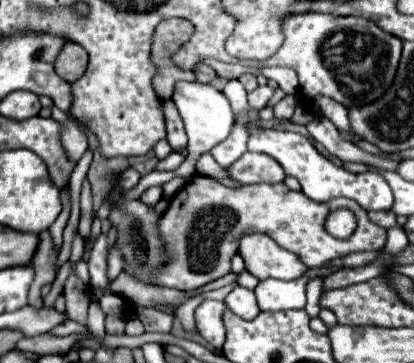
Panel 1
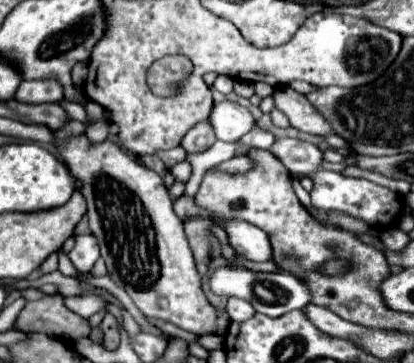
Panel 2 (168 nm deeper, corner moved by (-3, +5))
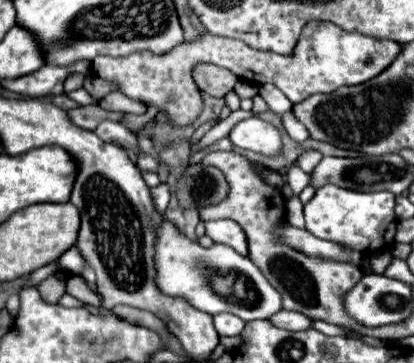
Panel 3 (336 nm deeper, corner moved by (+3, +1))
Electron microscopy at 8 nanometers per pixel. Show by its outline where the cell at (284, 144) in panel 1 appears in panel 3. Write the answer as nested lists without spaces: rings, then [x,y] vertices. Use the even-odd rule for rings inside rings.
[[[324,185],[316,191],[310,203],[304,205],[306,229],[326,241],[336,241],[348,249],[360,253],[376,253],[388,249],[396,235],[396,215],[394,215],[394,195],[390,191],[360,193],[348,191],[336,185]]]

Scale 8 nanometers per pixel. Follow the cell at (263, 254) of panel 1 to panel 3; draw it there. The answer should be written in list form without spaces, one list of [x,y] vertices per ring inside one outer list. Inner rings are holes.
[[[220,219],[220,221],[206,221],[206,235],[216,243],[228,243],[240,255],[248,255],[246,235],[236,221]]]

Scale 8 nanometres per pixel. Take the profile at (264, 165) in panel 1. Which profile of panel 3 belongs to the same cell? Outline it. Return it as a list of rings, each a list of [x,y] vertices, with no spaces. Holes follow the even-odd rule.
[[[162,183],[162,185],[154,187],[154,189],[152,189],[152,199],[154,199],[154,203],[156,203],[156,211],[164,213],[166,207],[168,207],[168,203],[170,203],[170,189],[168,189],[168,185]]]

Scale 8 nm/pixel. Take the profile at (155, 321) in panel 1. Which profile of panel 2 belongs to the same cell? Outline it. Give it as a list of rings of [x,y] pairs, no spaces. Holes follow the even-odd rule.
[[[80,135],[64,143],[56,141],[56,147],[60,149],[64,161],[68,163],[72,175],[84,183],[82,195],[88,203],[90,229],[98,237],[100,255],[106,261],[110,279],[122,289],[126,289],[126,293],[132,297],[132,301],[146,317],[174,323],[194,335],[206,335],[206,333],[224,335],[230,317],[226,313],[218,313],[208,303],[208,299],[200,289],[200,275],[196,271],[188,239],[184,235],[182,219],[178,219],[178,215],[172,209],[172,199],[168,197],[162,177],[152,169],[137,163],[132,155],[128,157],[129,153],[112,141],[92,145],[86,139],[86,135]]]

